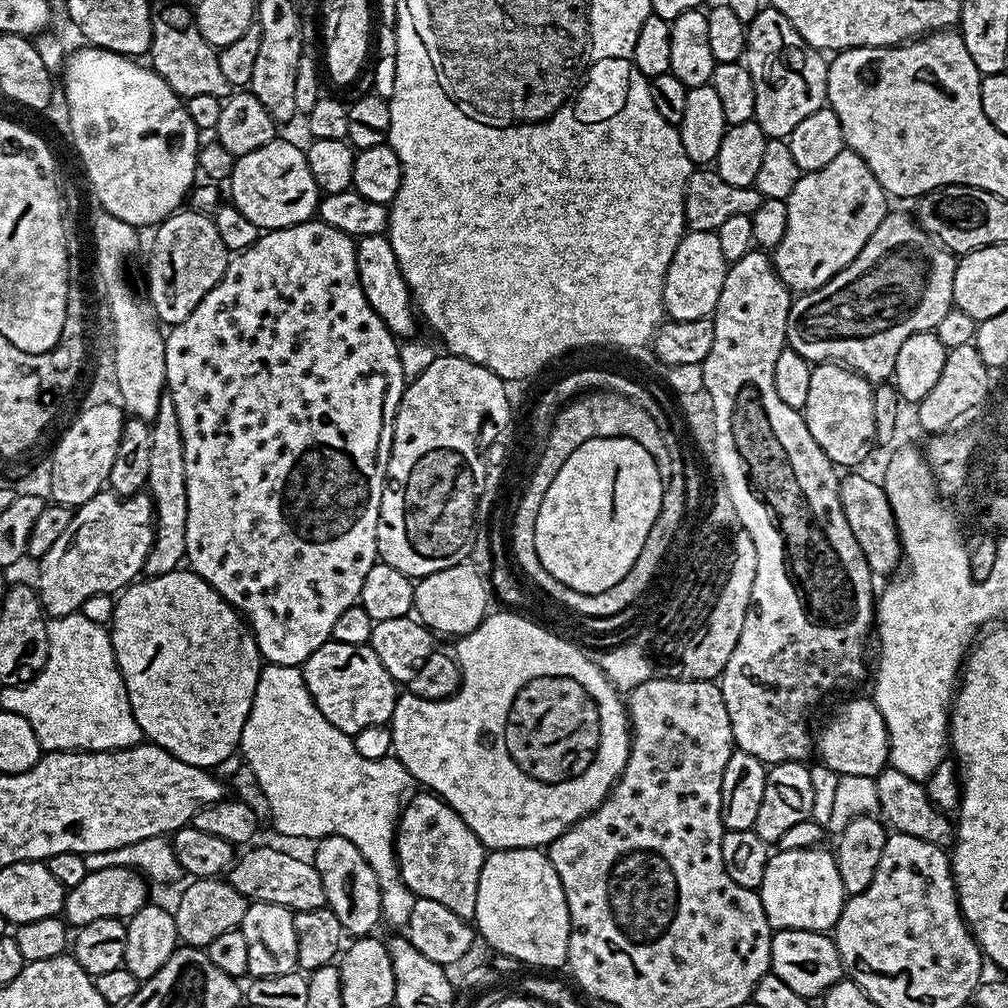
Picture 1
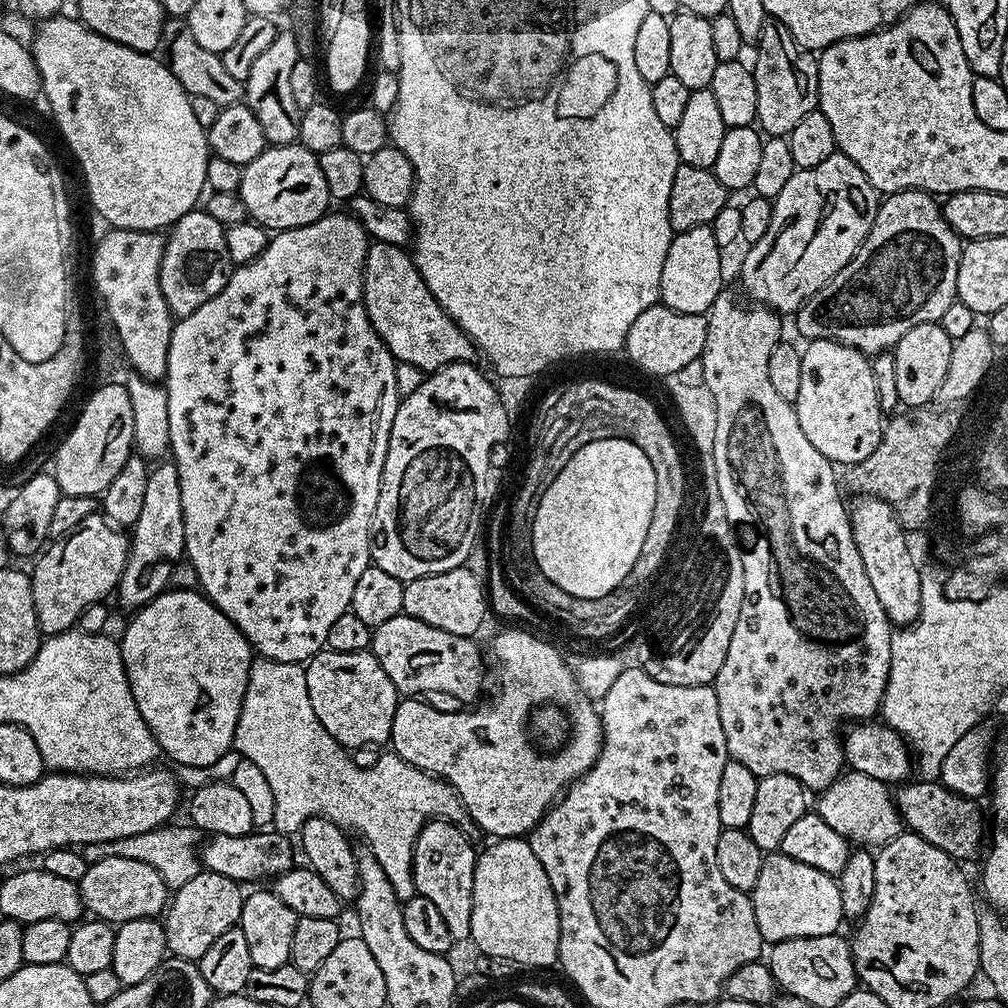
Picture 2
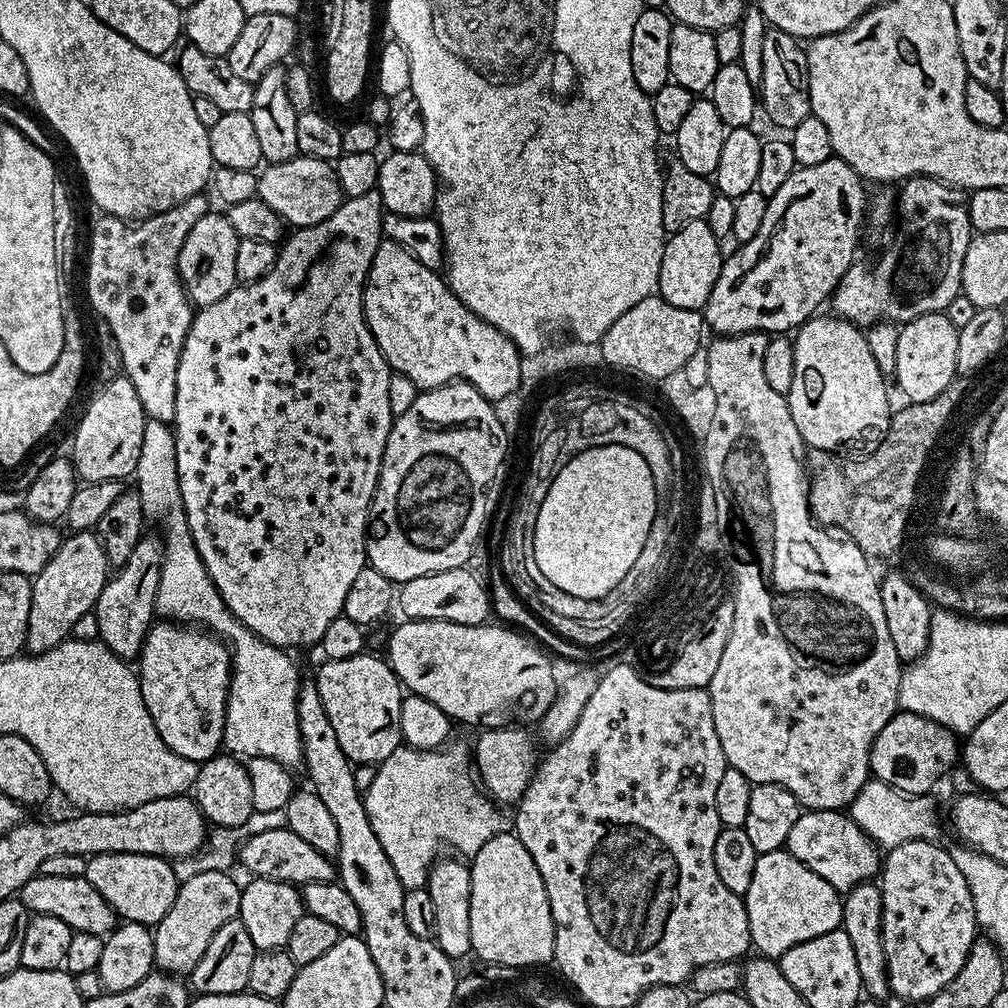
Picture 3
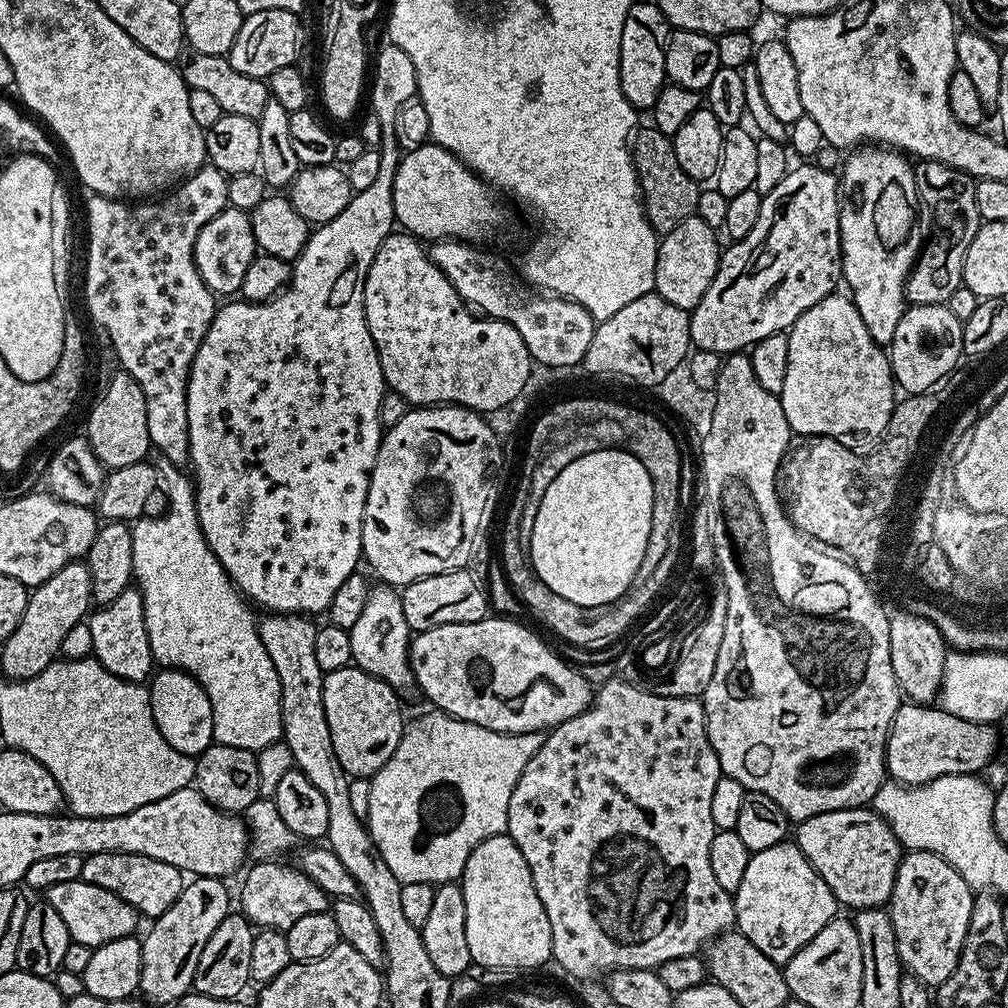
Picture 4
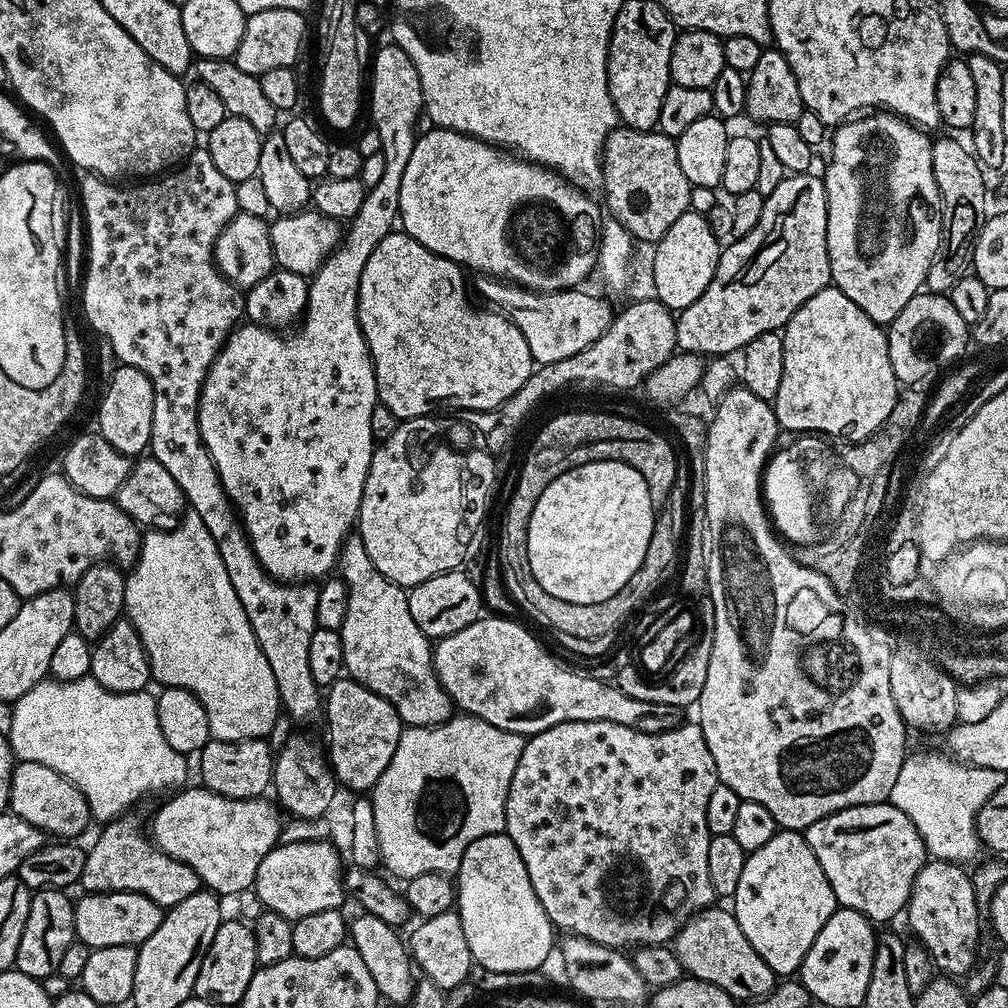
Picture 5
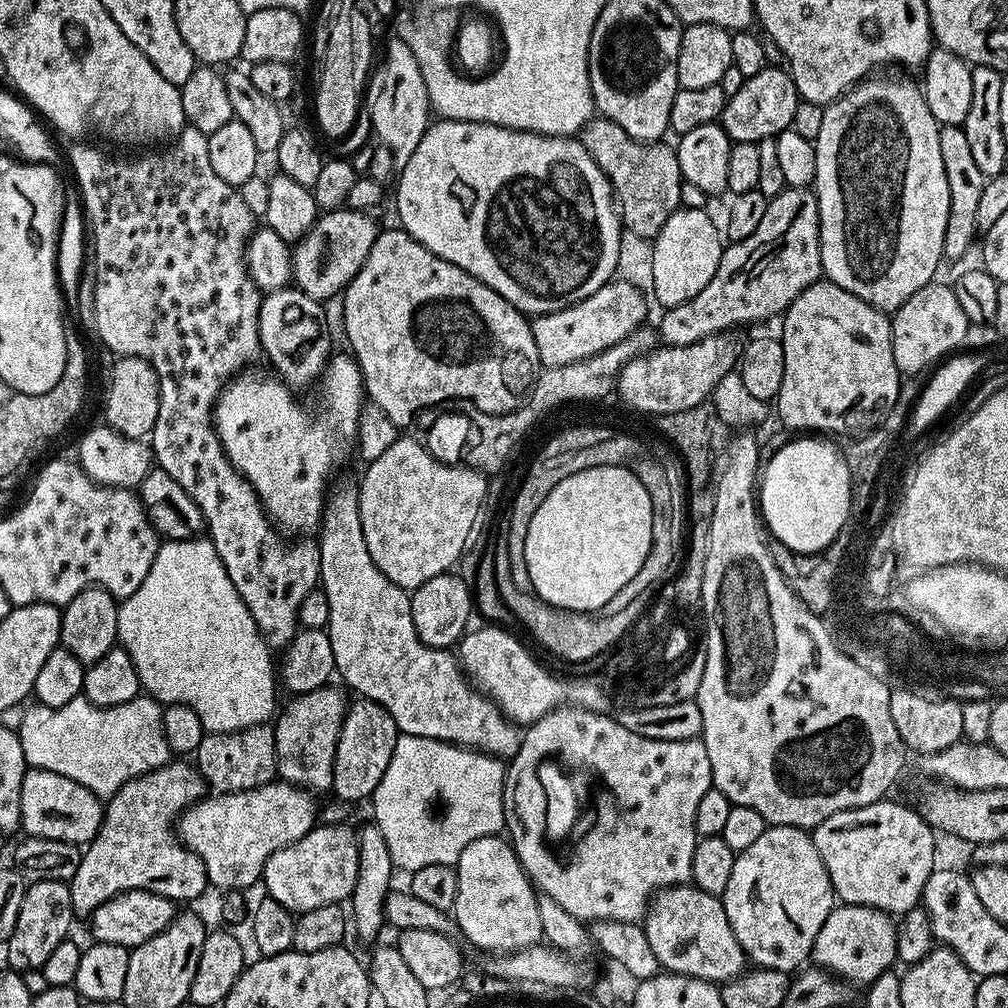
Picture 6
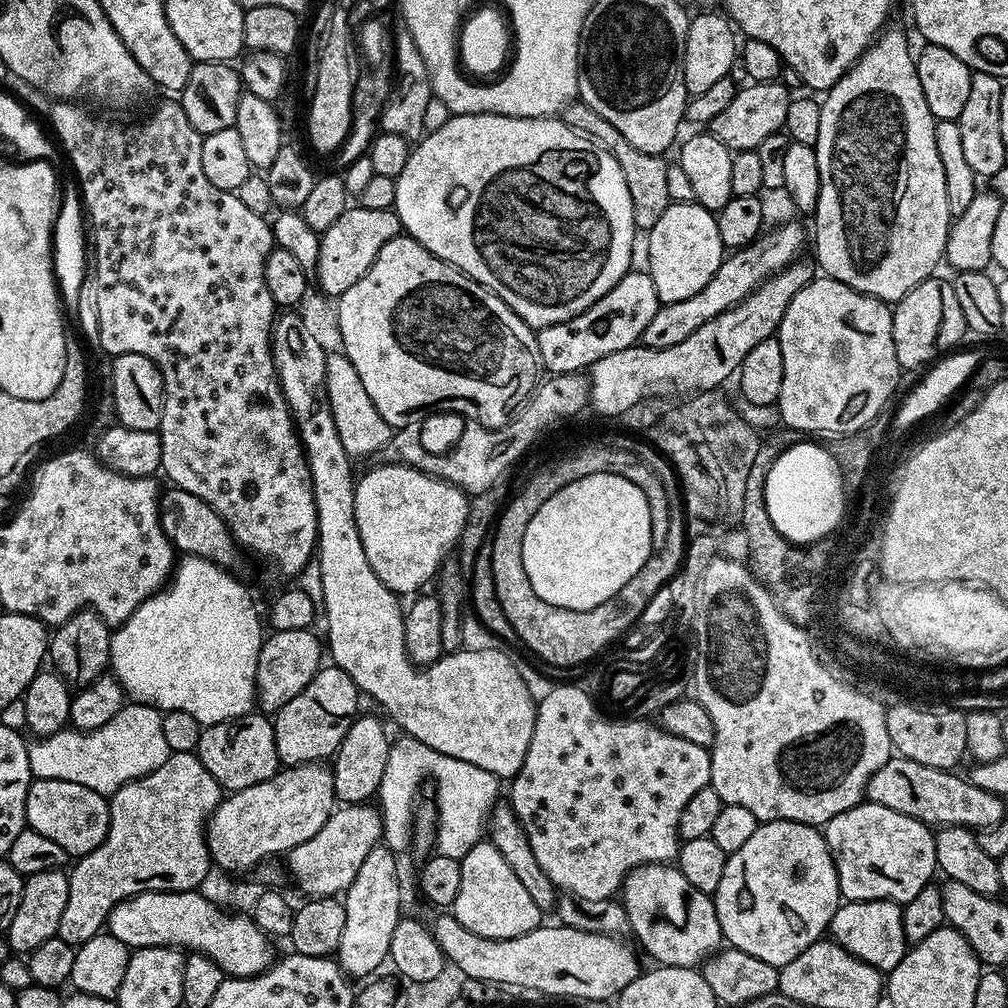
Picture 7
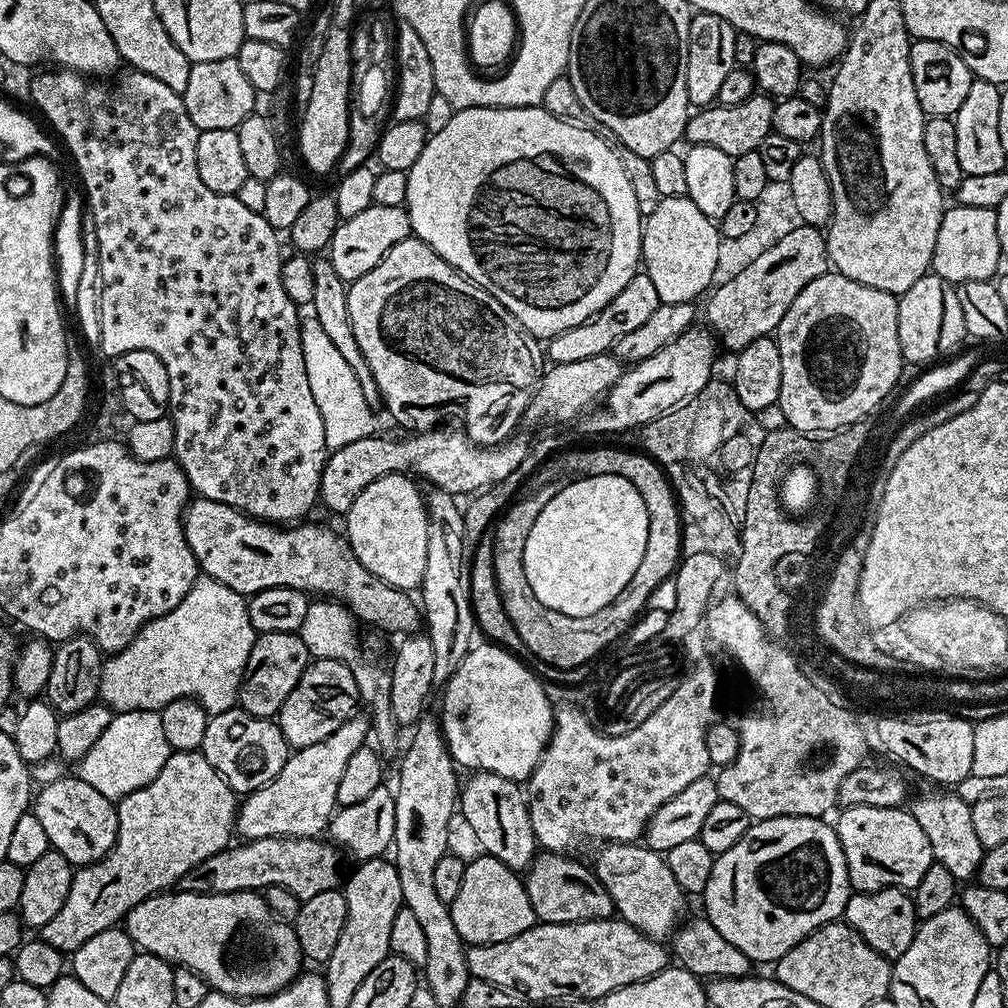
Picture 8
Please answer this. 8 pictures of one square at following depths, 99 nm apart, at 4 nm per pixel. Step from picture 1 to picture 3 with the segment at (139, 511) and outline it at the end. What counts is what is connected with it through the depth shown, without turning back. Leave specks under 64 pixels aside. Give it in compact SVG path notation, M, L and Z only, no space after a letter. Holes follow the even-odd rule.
M95 531L65 535L50 562L46 562L43 570L32 580L30 622L26 626L25 649L32 654L54 650L54 646L69 639L74 622L95 609L98 594L102 594L108 579L110 565Z

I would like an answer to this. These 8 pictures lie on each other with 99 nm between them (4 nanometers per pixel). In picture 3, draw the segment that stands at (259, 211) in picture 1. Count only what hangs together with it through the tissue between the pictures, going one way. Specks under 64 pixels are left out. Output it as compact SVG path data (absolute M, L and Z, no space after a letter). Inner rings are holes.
M299 154L293 160L268 164L259 173L256 194L270 210L274 210L274 214L280 216L285 225L293 229L309 228L318 222L326 222L326 218L330 218L330 214L334 214L342 202L335 167L327 160Z

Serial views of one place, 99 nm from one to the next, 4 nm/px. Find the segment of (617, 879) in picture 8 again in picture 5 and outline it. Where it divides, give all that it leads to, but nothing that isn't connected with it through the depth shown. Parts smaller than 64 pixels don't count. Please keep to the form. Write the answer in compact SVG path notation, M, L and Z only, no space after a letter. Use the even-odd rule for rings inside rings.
M713 906L685 920L674 937L674 951L678 962L691 979L705 980L730 994L737 1002L751 1002L772 992L778 982L775 972L758 958L754 946L742 934L736 917L727 907Z

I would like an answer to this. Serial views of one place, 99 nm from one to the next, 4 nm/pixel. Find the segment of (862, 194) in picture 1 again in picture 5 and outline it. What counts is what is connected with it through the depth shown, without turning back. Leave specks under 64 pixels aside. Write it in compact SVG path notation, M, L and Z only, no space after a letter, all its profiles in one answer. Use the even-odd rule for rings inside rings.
M811 171L797 172L795 174L785 175L782 182L778 182L778 190L774 190L774 194L764 197L764 205L762 206L762 218L758 218L758 226L754 226L754 230L750 230L750 234L733 239L732 245L725 247L720 254L720 261L714 270L714 278L710 278L710 286L706 286L706 290L702 290L702 298L698 298L698 302L694 302L690 306L679 309L676 316L676 347L681 352L695 352L701 358L711 358L714 356L728 356L732 352L739 353L750 342L754 342L754 338L758 338L758 334L766 334L767 332L775 332L783 329L784 325L799 308L805 304L810 298L814 298L814 294L818 294L818 290L829 287L832 284L832 275L830 274L830 254L826 250L826 190L824 189L824 181L819 175L812 176Z

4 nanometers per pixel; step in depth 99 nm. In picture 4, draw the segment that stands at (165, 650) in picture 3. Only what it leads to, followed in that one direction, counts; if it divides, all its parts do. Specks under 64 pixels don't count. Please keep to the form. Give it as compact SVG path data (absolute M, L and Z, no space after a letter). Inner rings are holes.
M183 670L157 671L151 677L148 697L154 714L154 722L162 738L166 738L166 742L170 742L174 750L195 758L203 754L214 742L212 738L214 718L210 710L210 698L204 687L188 672Z

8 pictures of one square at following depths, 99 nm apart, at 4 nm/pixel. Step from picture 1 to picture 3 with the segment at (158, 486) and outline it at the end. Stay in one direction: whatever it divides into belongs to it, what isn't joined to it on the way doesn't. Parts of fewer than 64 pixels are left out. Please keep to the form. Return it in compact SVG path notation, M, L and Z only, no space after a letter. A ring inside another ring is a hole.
M159 535L141 536L130 558L115 569L114 575L105 582L102 594L98 594L94 613L98 622L99 641L118 658L135 661L144 648L144 640L156 616L158 578L163 557L164 545Z

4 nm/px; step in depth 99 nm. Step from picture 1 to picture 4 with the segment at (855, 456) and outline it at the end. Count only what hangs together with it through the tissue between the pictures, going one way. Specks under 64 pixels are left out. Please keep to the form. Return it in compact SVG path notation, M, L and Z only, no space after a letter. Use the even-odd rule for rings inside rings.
M840 295L822 298L788 329L790 362L779 398L793 433L804 438L833 436L844 445L860 446L856 444L879 441L889 431L898 385L892 378L889 353L870 338L851 299Z

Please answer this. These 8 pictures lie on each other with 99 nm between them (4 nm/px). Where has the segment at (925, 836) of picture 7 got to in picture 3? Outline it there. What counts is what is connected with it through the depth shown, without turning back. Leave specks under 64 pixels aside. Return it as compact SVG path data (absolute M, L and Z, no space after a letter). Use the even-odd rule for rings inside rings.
M840 810L801 811L798 822L794 822L790 830L786 851L798 858L798 862L810 866L814 874L826 878L826 882L841 894L859 884L869 883L882 867L881 849L853 822L851 815Z

